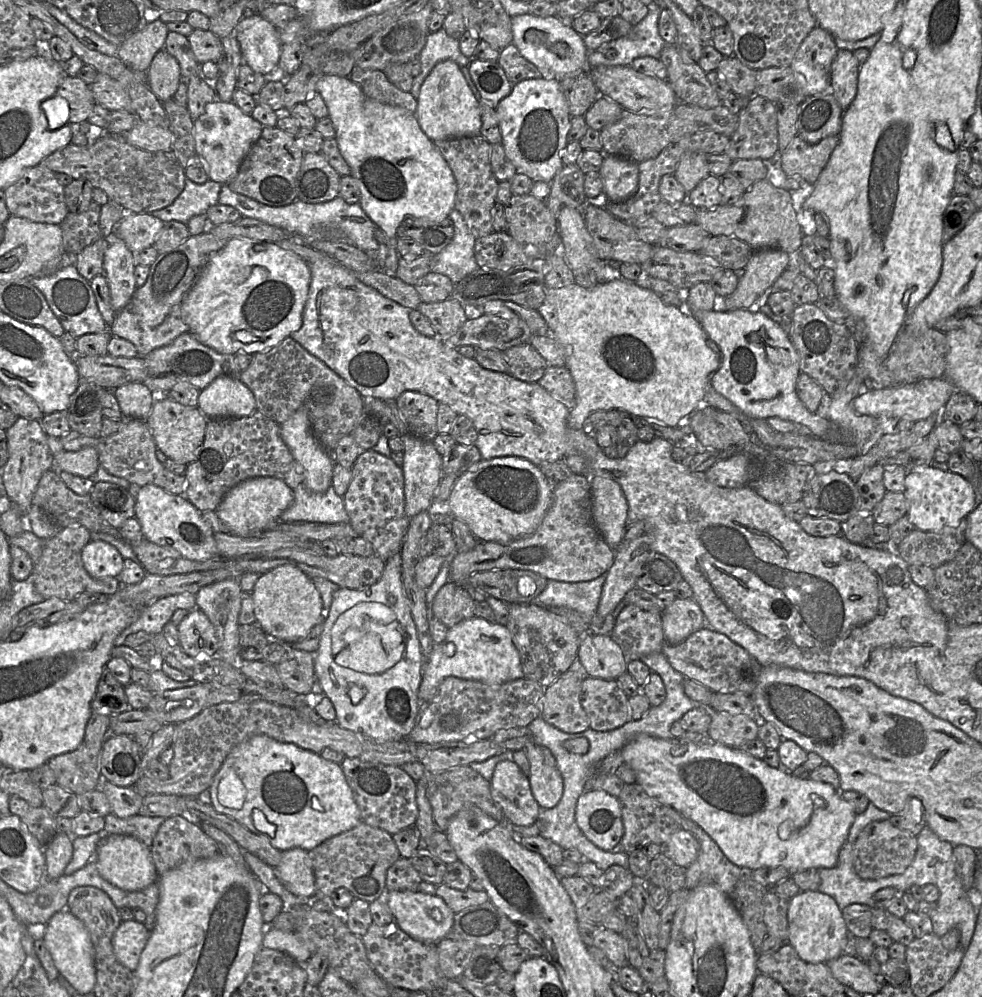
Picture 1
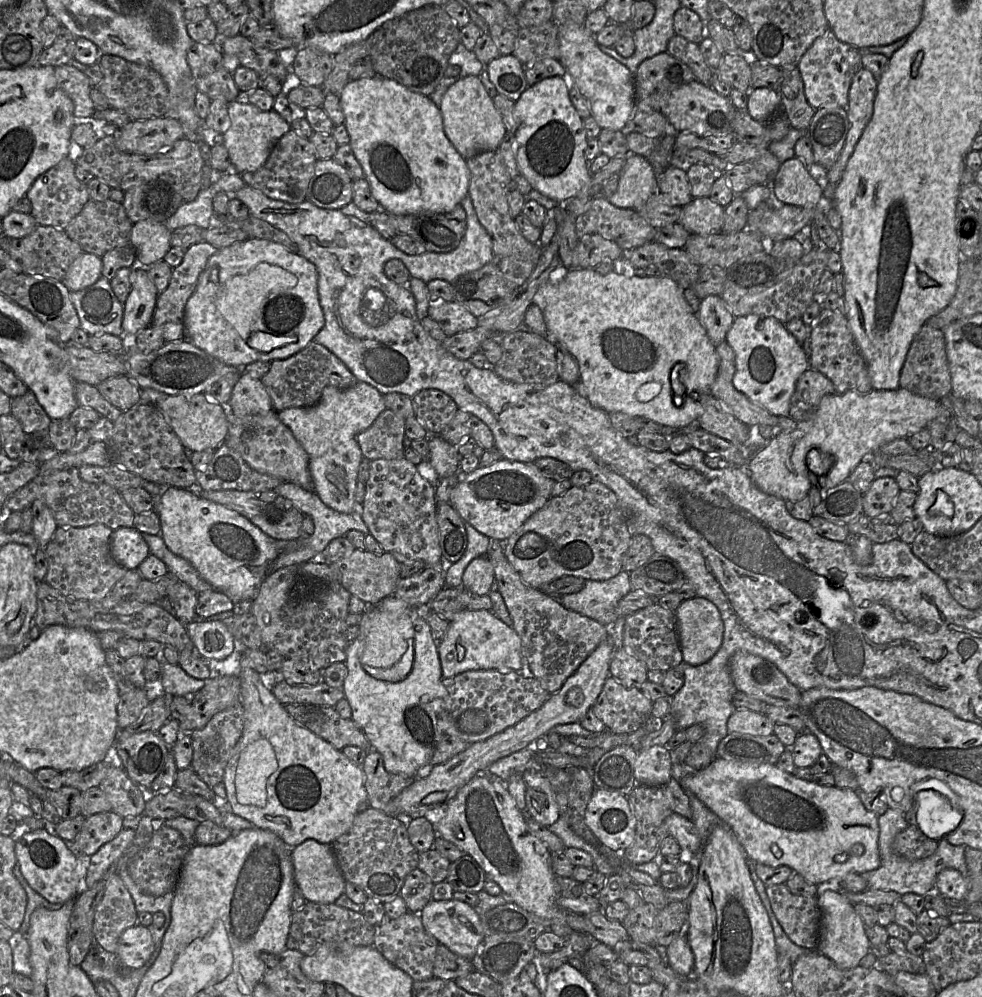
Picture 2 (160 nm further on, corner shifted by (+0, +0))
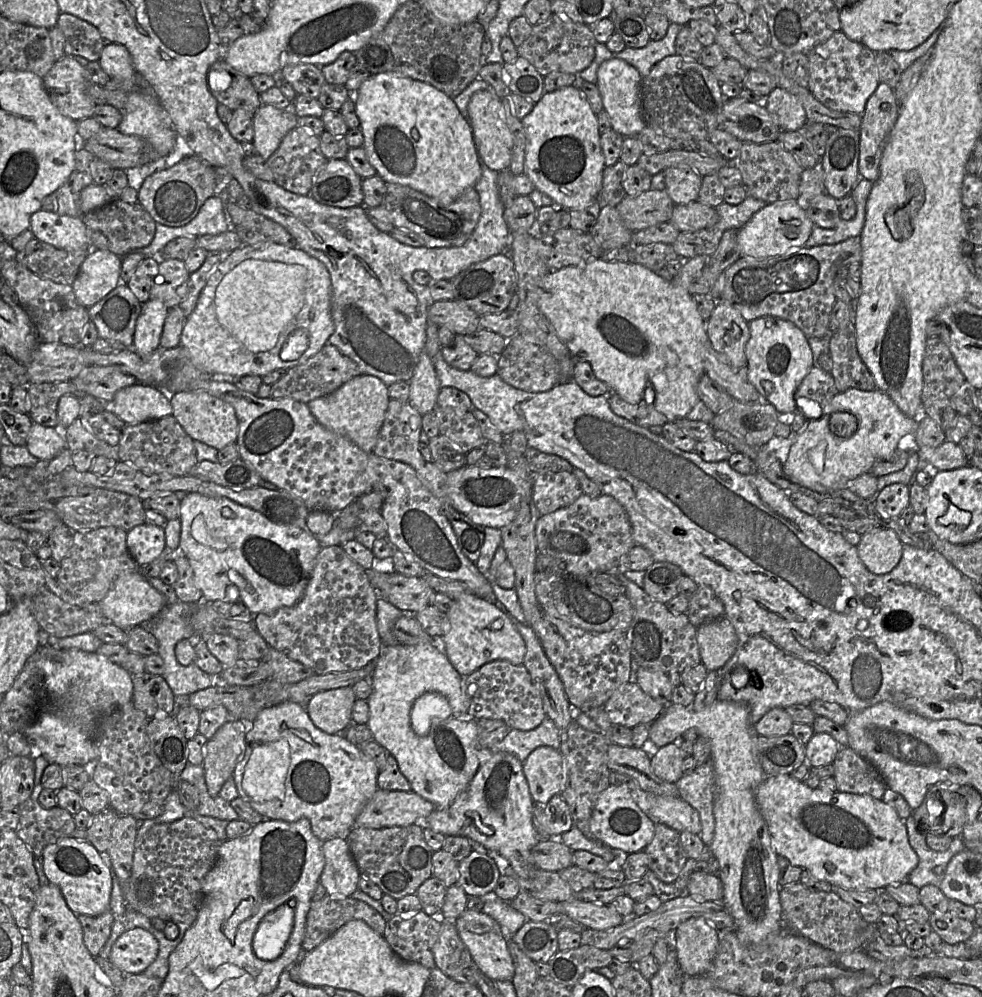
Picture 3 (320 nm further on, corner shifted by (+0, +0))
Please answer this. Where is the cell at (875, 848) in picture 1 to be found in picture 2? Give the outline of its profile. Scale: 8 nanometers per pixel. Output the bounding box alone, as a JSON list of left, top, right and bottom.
[893,826,938,861]

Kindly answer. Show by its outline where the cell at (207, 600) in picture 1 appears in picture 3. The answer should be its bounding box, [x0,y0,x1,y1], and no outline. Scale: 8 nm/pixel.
[233,702,379,841]

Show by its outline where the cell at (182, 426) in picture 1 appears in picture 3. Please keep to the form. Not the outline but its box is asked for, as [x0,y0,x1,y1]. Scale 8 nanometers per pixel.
[167,390,239,450]

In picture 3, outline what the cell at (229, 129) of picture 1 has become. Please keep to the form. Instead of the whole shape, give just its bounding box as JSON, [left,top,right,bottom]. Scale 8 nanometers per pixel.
[252,105,298,160]

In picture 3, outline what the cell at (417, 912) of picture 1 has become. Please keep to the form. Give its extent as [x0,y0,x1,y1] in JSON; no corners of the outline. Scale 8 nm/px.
[454,908,515,981]

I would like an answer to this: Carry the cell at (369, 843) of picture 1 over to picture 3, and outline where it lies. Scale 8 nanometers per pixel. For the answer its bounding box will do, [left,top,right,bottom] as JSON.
[346,826,433,900]

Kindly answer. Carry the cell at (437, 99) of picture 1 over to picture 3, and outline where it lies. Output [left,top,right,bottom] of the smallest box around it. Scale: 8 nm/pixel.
[468,91,513,170]

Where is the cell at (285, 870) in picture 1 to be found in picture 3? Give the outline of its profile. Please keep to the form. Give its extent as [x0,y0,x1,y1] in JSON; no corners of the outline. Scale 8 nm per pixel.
[320,838,359,899]

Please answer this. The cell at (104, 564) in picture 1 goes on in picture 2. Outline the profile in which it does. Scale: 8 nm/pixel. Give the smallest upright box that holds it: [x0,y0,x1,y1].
[109,527,149,570]

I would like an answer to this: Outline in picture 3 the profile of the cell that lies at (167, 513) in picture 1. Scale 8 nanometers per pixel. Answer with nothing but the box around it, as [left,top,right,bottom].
[173,493,322,614]

